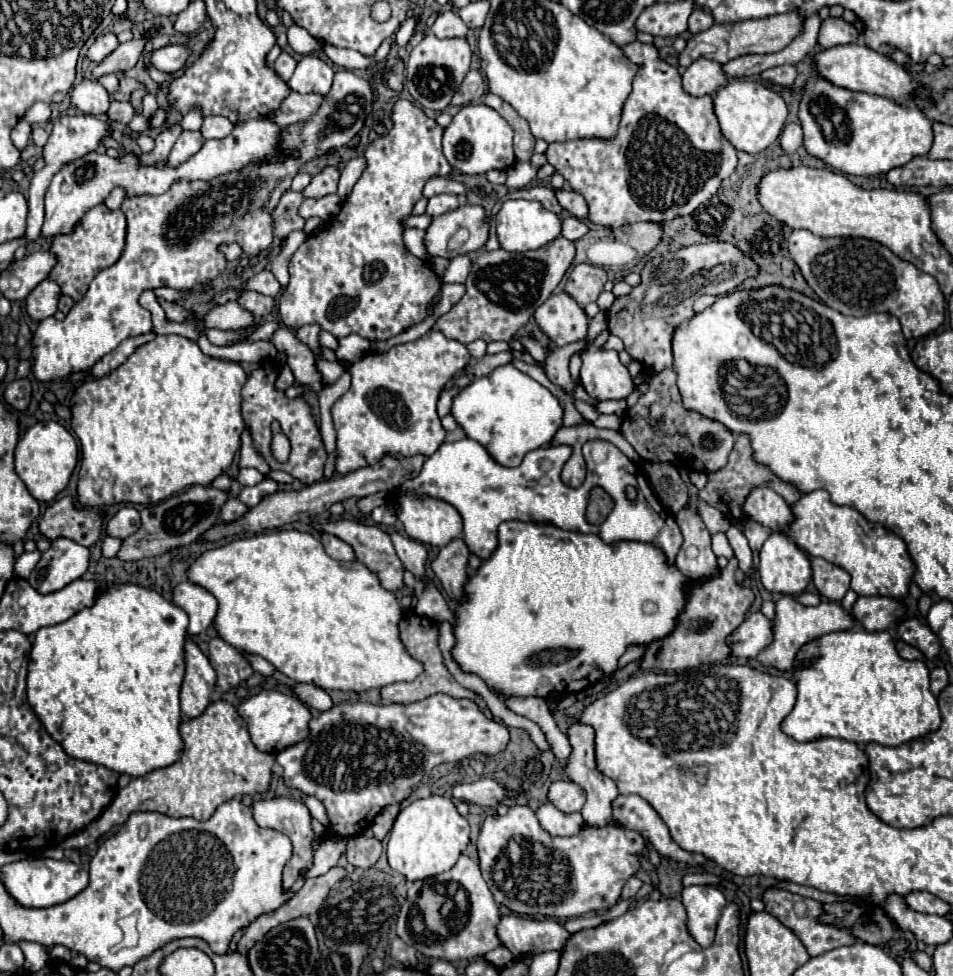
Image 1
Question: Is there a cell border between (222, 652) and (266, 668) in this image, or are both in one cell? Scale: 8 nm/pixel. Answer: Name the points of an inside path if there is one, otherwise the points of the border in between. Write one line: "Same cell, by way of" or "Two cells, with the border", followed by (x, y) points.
Two cells, with the border (241, 651), (242, 656), (247, 660), (247, 663), (251, 665), (254, 671)

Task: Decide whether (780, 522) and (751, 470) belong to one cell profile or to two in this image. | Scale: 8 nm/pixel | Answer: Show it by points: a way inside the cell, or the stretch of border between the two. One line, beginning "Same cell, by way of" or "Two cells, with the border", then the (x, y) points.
Two cells, with the border (745, 499), (746, 494), (749, 494), (754, 486), (769, 486), (771, 489), (776, 490), (777, 493), (780, 493), (781, 497), (784, 497), (790, 506)

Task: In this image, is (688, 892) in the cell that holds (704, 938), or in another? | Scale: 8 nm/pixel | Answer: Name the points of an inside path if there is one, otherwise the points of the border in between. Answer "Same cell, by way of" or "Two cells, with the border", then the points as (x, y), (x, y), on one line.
Same cell, by way of (690, 905)

